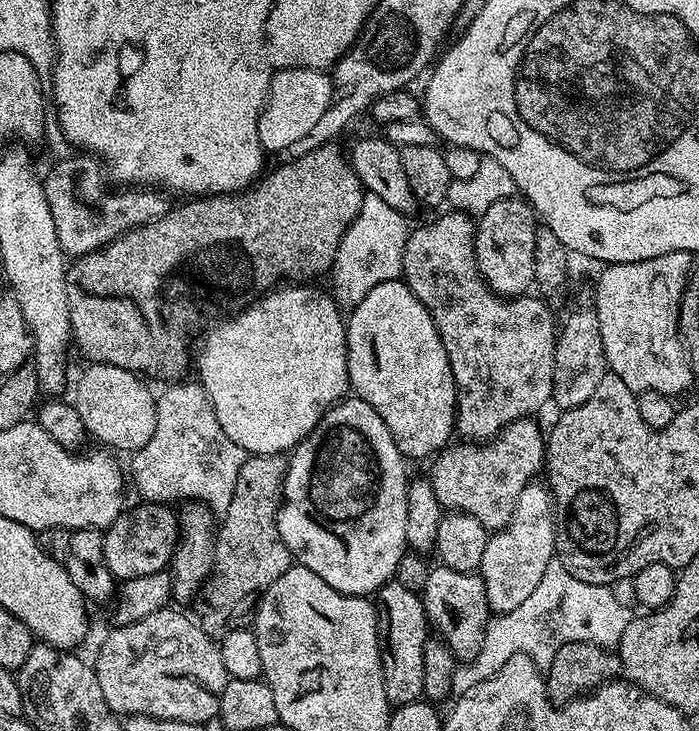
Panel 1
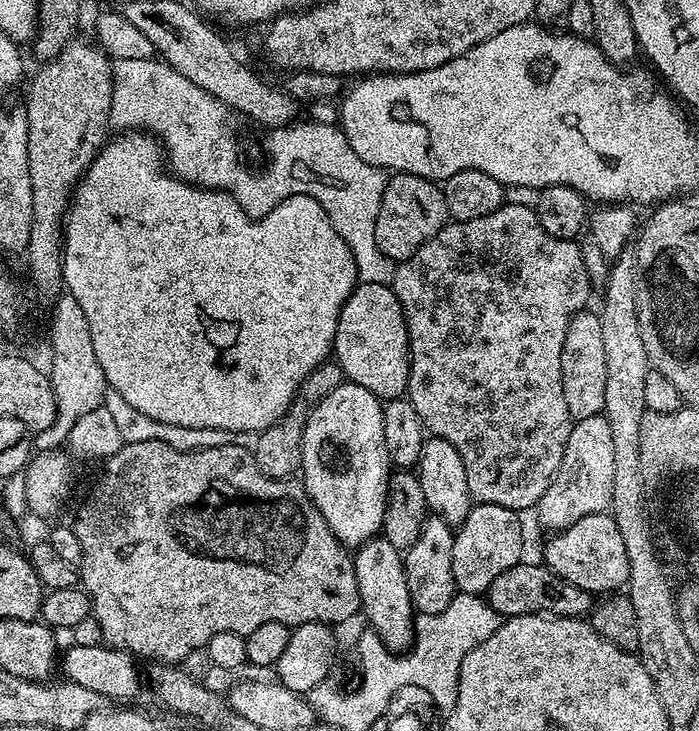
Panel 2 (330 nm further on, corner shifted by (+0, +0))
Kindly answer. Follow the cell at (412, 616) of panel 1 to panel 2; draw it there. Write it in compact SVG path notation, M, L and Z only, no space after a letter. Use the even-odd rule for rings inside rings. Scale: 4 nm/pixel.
M375 536L361 544L352 557L361 613L366 616L367 625L378 634L389 651L397 654L408 651L415 640L416 611L406 587L402 554L383 536Z

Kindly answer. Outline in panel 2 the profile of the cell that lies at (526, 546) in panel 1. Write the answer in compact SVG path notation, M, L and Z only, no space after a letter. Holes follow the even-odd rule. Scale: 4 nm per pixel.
M603 414L594 418L582 418L575 421L570 430L570 438L566 442L566 450L562 454L562 462L556 471L556 477L550 482L546 494L536 503L534 515L540 524L548 530L568 528L574 522L586 518L590 514L607 513L612 507L614 494L614 434L610 434L610 422Z

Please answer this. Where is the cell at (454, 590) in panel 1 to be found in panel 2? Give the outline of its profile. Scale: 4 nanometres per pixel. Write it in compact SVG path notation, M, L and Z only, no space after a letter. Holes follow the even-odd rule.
M476 504L466 514L466 518L455 529L454 538L454 582L461 592L473 594L487 593L490 582L502 574L502 570L510 570L510 566L521 563L524 556L524 524L521 513L510 510L506 506L490 506L489 504Z

